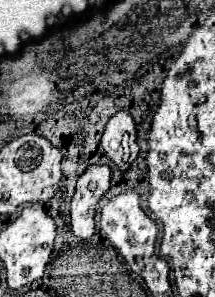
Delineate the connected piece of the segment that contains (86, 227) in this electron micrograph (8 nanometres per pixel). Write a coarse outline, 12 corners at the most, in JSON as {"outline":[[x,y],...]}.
{"outline":[[90,166],[72,198],[72,232],[90,240],[110,166]]}

